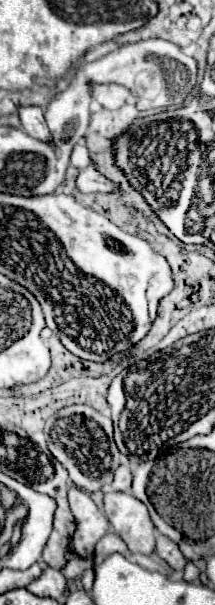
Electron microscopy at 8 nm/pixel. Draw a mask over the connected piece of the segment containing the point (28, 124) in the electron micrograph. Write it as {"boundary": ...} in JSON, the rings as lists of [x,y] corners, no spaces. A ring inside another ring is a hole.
{"boundary":[[[20,106],[18,108],[18,116],[20,116],[20,124],[22,128],[32,136],[32,138],[38,138],[42,142],[48,142],[50,140],[50,130],[44,122],[44,116],[42,116],[42,108],[40,106]]]}

